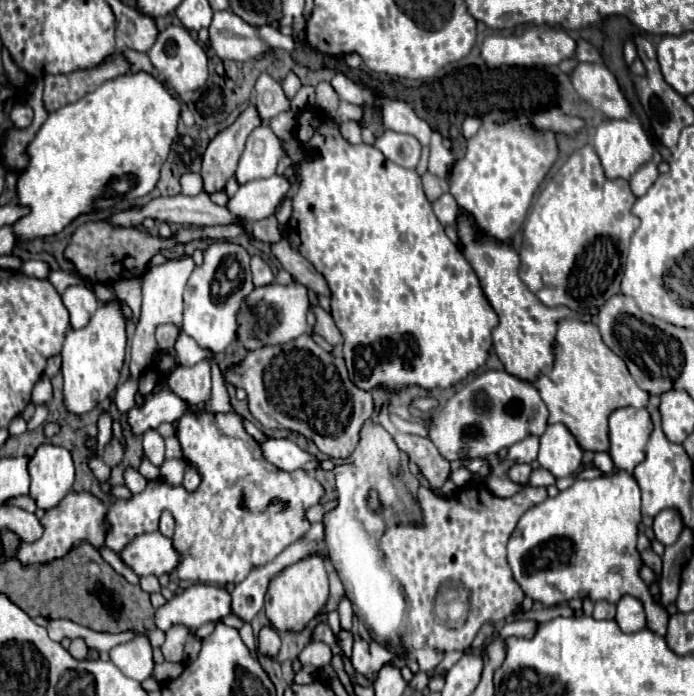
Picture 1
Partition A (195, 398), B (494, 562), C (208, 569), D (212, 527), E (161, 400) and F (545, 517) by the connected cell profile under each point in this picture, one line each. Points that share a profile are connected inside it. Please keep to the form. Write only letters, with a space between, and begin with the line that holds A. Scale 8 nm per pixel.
A
B
C D
E
F

